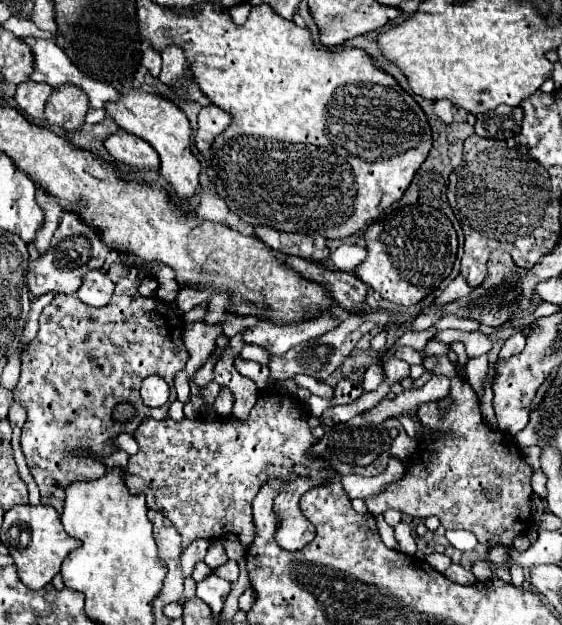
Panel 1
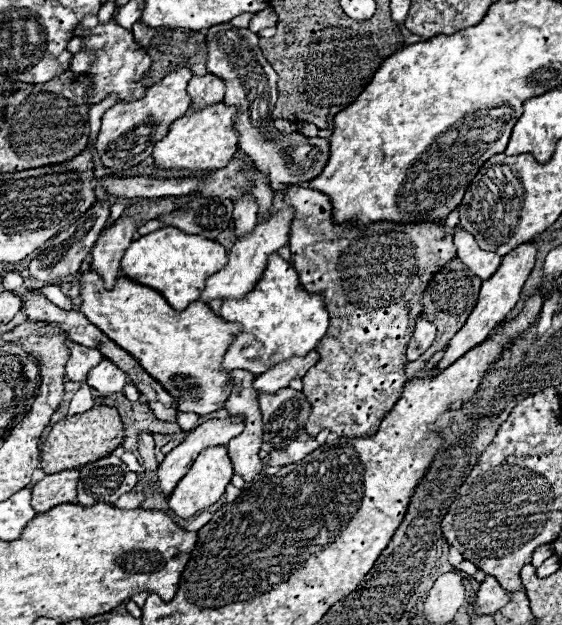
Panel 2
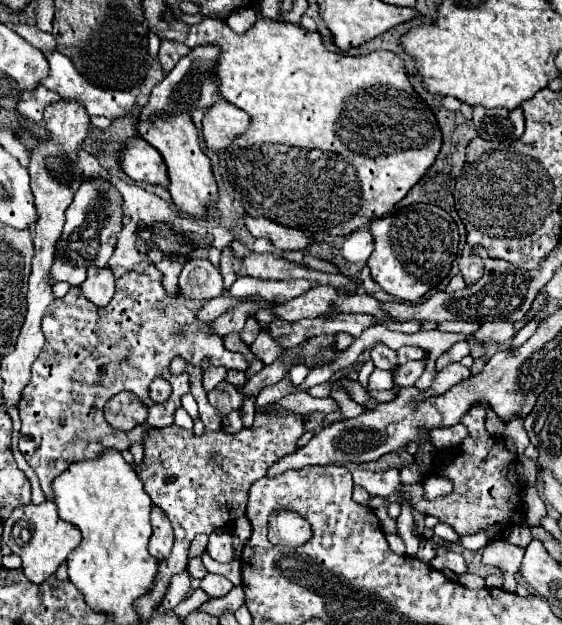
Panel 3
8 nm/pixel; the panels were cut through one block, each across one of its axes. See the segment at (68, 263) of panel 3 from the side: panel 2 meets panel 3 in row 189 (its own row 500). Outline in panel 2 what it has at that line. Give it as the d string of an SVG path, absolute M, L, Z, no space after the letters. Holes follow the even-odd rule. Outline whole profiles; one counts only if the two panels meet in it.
M106 456L80 468L78 504L114 504L122 494L130 492L138 482L138 472L130 472L128 466L116 458Z

